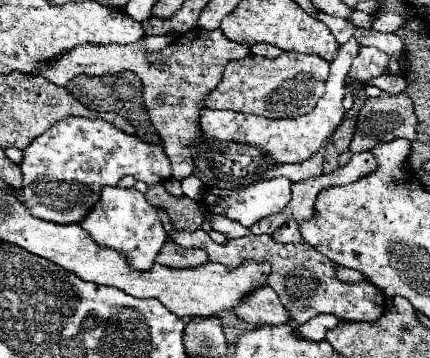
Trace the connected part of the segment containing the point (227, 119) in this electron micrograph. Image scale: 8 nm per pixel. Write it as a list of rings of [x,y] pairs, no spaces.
[[[350,39],[344,43],[336,55],[336,59],[330,65],[330,77],[326,79],[326,93],[318,101],[312,113],[300,115],[296,119],[266,119],[258,115],[248,115],[248,113],[236,113],[236,111],[216,111],[216,109],[202,109],[200,111],[200,139],[206,141],[210,147],[200,151],[194,157],[194,171],[206,175],[208,179],[218,181],[218,175],[214,167],[210,165],[208,153],[216,151],[232,141],[236,143],[246,143],[252,147],[258,147],[274,165],[284,165],[284,163],[302,163],[310,159],[312,155],[318,153],[318,149],[324,145],[324,141],[330,137],[330,133],[342,123],[344,117],[344,107],[342,107],[342,97],[346,93],[346,75],[350,71],[352,59],[358,55],[358,41]]]

